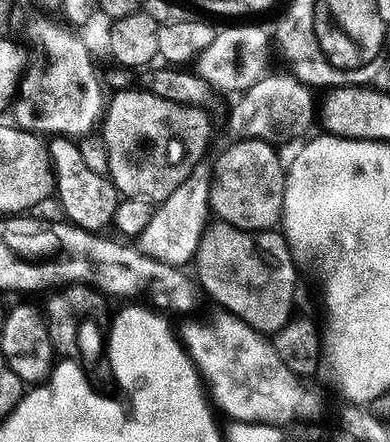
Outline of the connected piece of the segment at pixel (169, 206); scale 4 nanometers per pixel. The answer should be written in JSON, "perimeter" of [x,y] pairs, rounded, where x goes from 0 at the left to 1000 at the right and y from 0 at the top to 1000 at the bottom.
{"perimeter":[[[523,360],[497,373],[495,387],[477,400],[472,414],[444,432],[400,471],[392,495],[354,520],[351,561],[372,581],[408,588],[413,595],[469,604],[497,584],[513,550],[513,534],[536,500],[541,443],[541,403],[549,398],[549,376],[538,362]]]}

